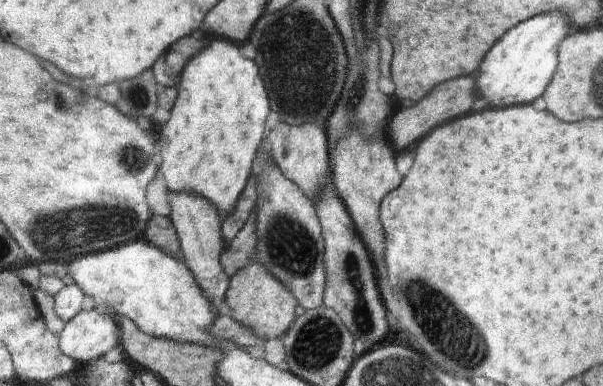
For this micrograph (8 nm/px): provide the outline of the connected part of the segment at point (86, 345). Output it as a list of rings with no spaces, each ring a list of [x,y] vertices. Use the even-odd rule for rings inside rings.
[[[94,307],[77,315],[62,334],[62,350],[81,364],[99,361],[121,344],[113,313],[99,313]]]

